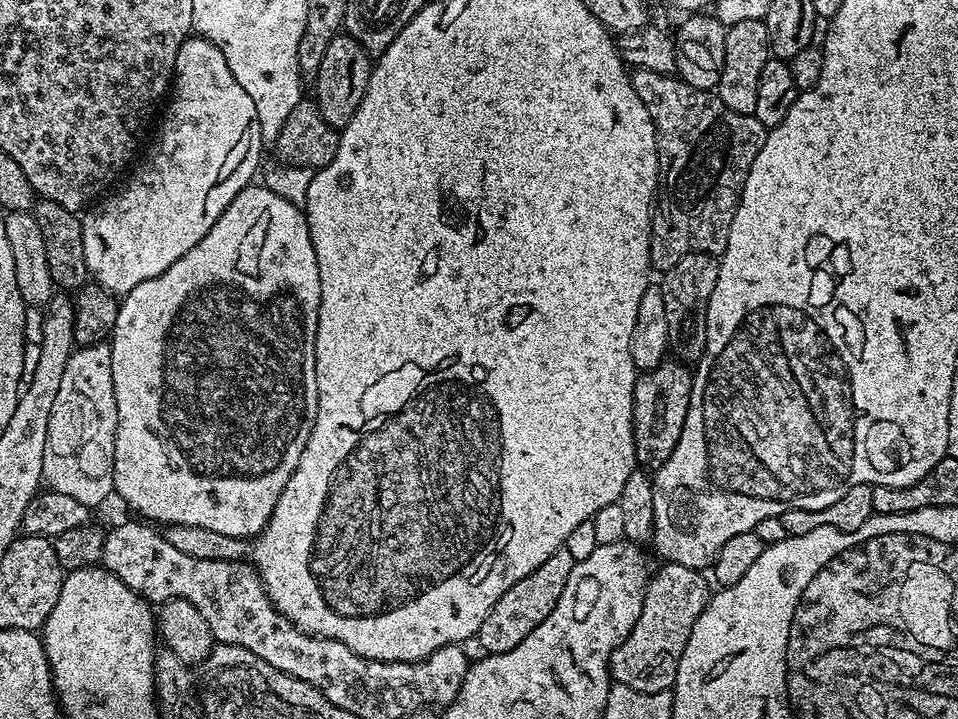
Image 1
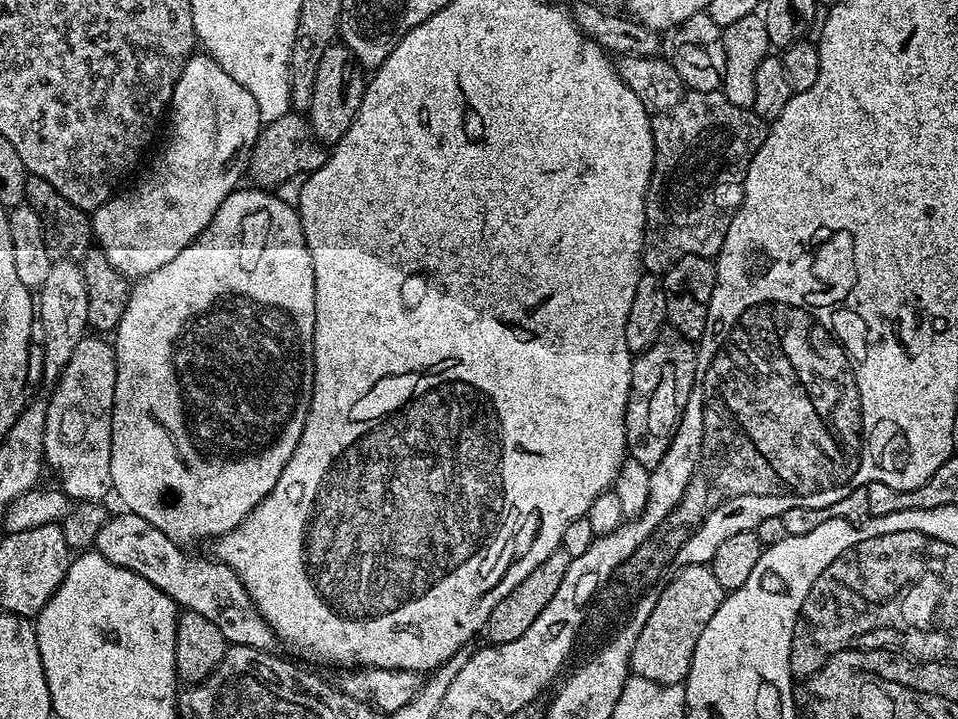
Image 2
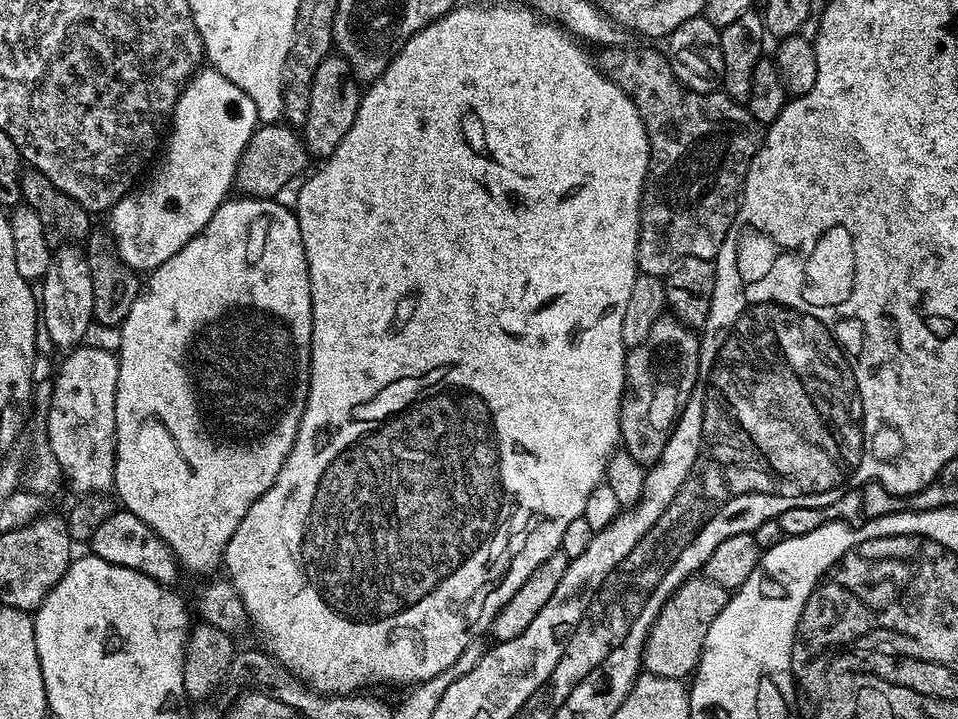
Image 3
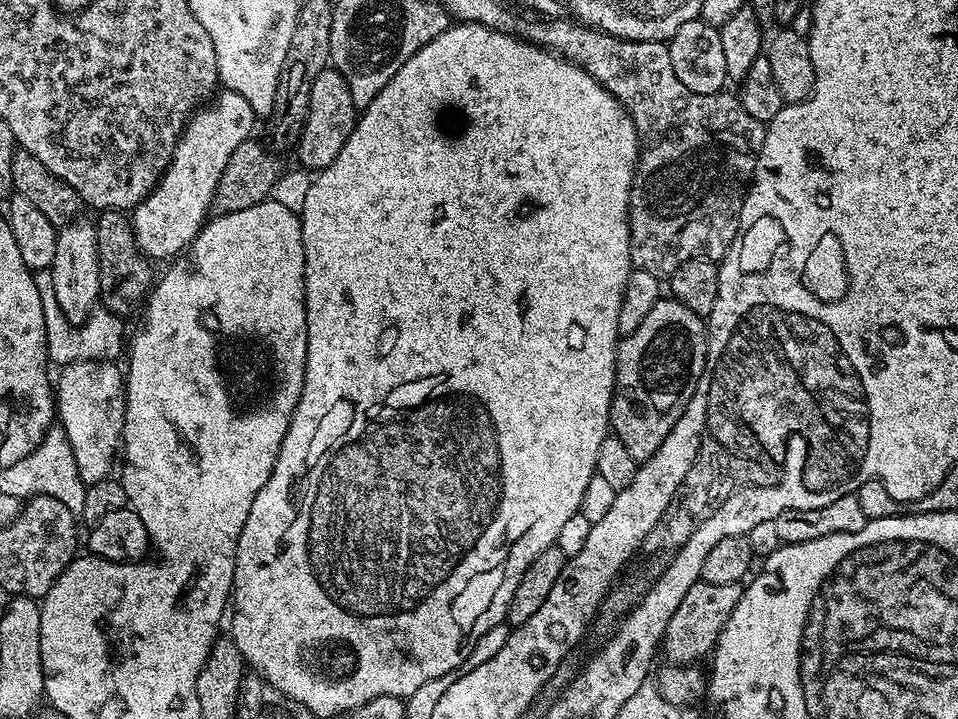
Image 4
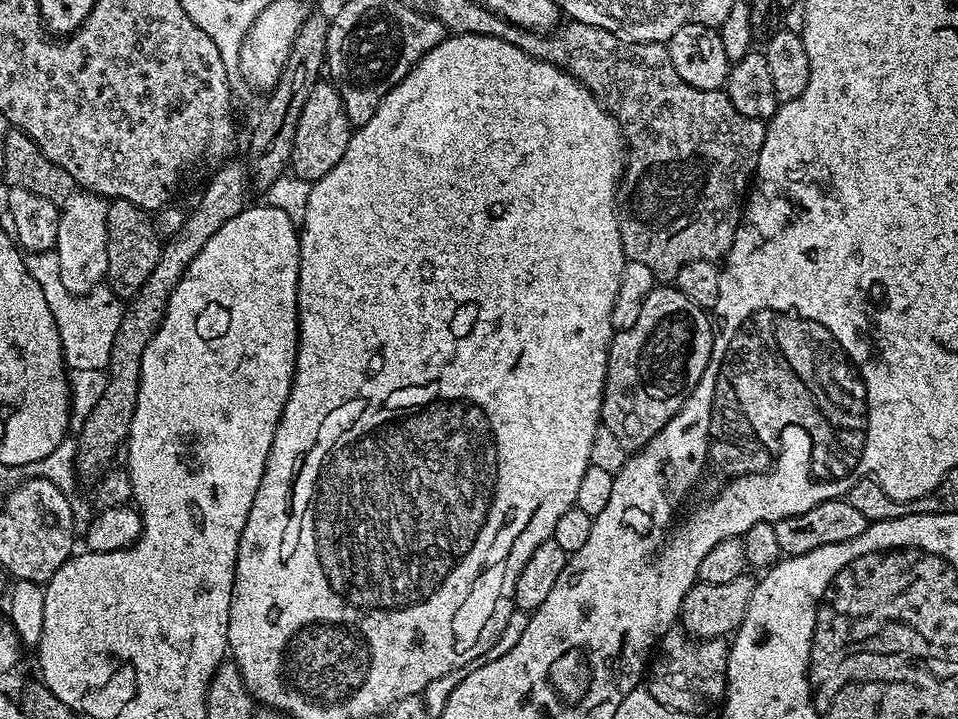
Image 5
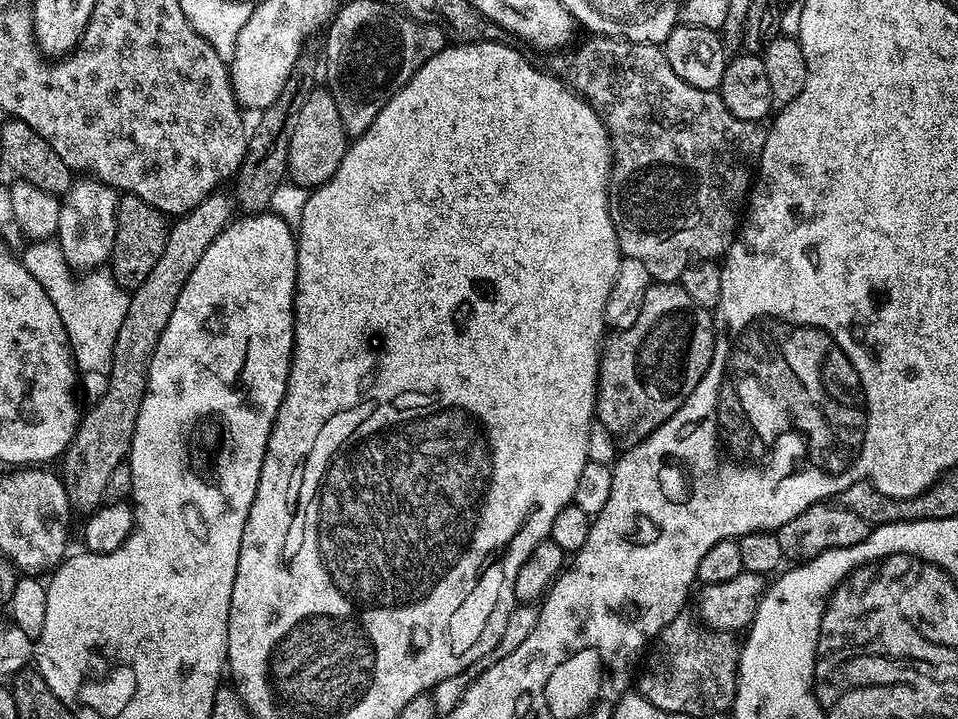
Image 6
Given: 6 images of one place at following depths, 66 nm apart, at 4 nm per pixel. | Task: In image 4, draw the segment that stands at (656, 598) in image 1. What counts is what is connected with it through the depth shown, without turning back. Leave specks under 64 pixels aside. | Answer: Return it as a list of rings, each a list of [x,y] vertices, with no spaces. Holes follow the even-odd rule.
[[[697,580],[690,590],[686,590],[686,598],[678,602],[678,610],[670,614],[670,622],[664,631],[662,652],[669,656],[676,666],[688,666],[709,655],[716,647],[716,639],[726,626],[732,611],[740,601],[742,588],[740,584],[730,586],[714,586],[714,582]]]

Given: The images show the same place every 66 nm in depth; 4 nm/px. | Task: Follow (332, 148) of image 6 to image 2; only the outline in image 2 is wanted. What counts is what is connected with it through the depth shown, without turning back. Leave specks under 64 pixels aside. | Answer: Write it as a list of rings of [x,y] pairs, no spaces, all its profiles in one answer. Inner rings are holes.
[[[342,42],[332,43],[326,54],[322,54],[322,62],[318,62],[318,74],[314,78],[314,98],[306,113],[308,126],[321,144],[335,146],[346,134],[346,130],[350,130],[358,114],[358,106],[362,106],[365,83],[365,73],[352,51]]]

